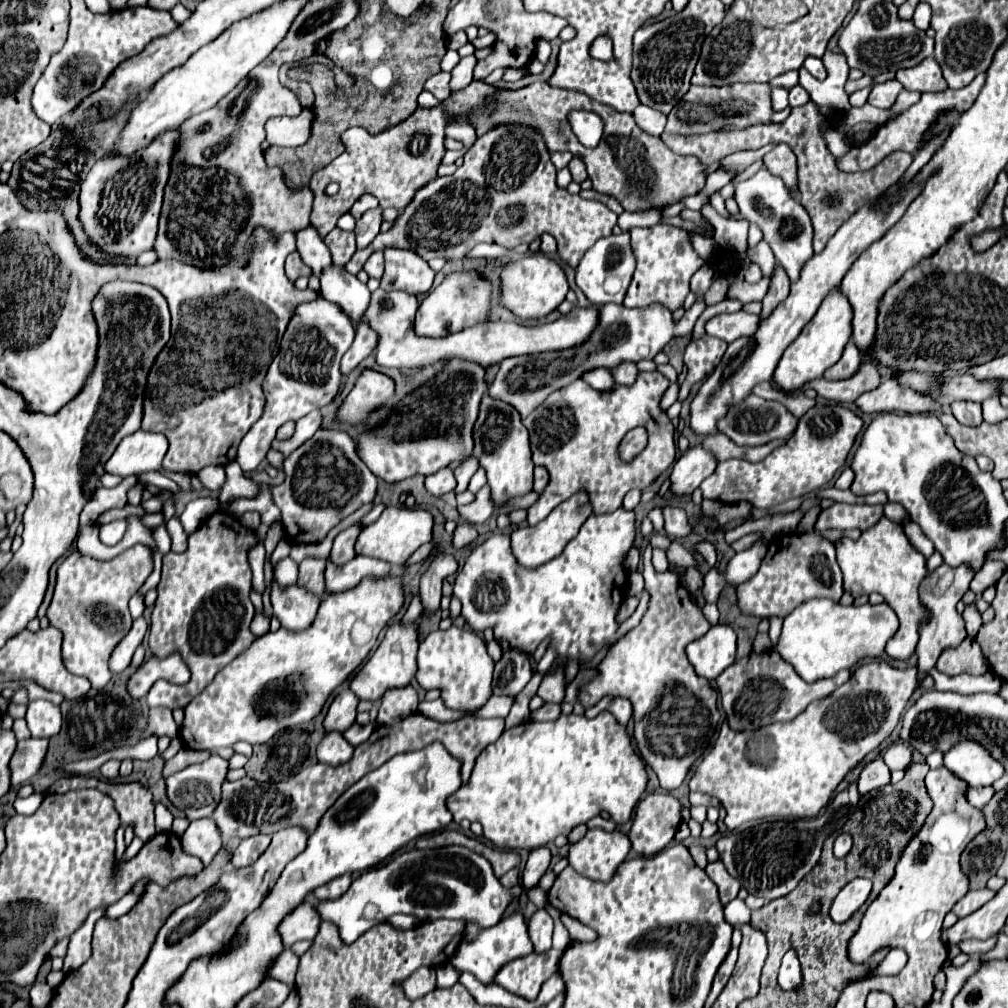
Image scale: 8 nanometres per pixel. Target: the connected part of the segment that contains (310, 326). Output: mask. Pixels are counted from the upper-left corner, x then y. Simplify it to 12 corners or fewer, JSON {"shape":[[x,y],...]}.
{"shape":[[321,296],[297,306],[263,380],[265,414],[237,462],[251,472],[281,424],[341,386],[355,332]]}

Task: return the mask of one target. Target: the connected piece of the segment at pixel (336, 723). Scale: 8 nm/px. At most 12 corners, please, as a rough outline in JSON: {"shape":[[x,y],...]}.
{"shape":[[349,688],[333,698],[325,732],[345,732],[355,722],[359,700]]}

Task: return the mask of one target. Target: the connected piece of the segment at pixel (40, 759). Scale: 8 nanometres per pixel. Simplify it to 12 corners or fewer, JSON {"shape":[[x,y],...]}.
{"shape":[[47,738],[19,740],[11,758],[11,788],[45,762]]}

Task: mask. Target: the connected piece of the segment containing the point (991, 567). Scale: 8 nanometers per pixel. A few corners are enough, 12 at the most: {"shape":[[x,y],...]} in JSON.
{"shape":[[989,560],[973,578],[971,590],[983,592],[1005,572],[1003,562]]}

